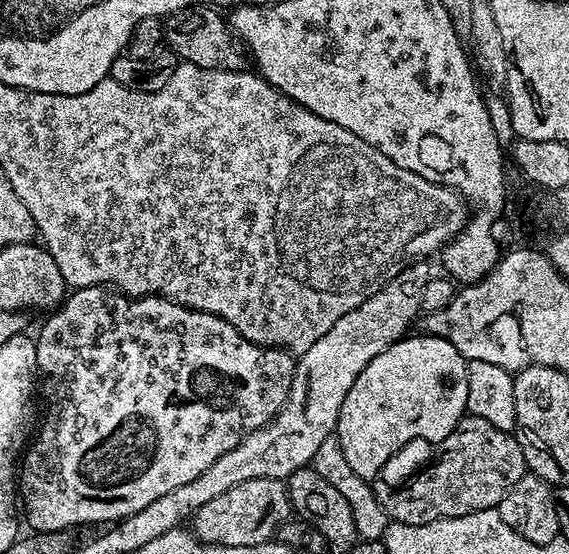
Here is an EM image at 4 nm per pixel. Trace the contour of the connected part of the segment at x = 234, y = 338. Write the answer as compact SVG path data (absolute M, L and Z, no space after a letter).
M89 286L83 290L75 289L62 305L57 307L56 312L47 318L50 319L43 324L42 331L36 334L40 394L41 397L42 394L46 397L47 418L34 447L32 442L25 451L20 462L20 473L16 478L16 490L20 495L20 510L24 515L25 525L27 522L32 528L31 531L40 534L51 534L57 530L66 532L71 529L69 526L86 526L89 522L113 524L140 512L140 508L148 508L152 500L160 500L160 496L172 492L172 488L180 488L180 484L196 480L196 476L200 476L204 468L216 464L216 460L220 460L224 452L232 452L232 448L236 448L236 444L240 444L244 436L268 425L286 403L286 397L292 388L296 358L290 351L277 346L257 346L240 336L240 332L223 318L208 312L190 310L187 306L169 302L167 298L132 298L105 286Z

